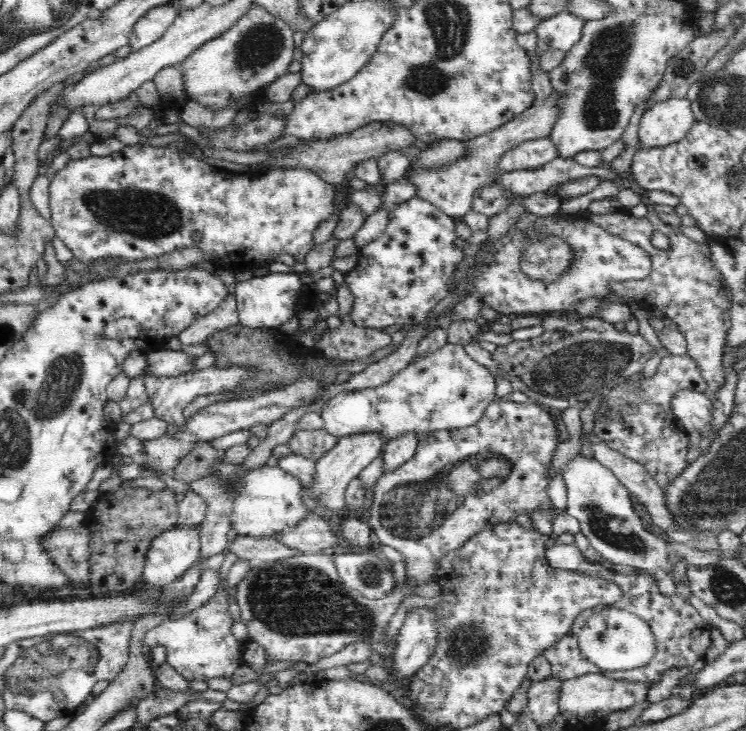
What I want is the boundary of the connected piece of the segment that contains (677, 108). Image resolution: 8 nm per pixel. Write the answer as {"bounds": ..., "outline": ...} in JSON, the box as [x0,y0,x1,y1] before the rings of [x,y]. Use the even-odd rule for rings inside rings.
{"bounds":[639,98,695,148],"outline":[[[687,98],[658,102],[643,113],[639,122],[641,147],[662,148],[684,140],[695,122],[695,115]]]}

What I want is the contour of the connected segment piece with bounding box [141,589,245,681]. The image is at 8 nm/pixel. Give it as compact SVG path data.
M220 589L208 604L200 606L198 610L192 610L180 620L166 620L156 628L147 630L141 643L151 648L164 645L171 668L176 669L186 680L206 681L214 676L230 679L234 670L244 663L242 652L245 643L240 643L230 633L230 626L234 620L226 607L226 597Z

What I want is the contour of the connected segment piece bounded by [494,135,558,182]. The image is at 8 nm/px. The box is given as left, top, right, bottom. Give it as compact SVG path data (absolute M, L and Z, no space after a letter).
M550 135L526 140L516 148L505 152L504 156L500 158L500 168L498 168L498 174L494 176L494 180L498 182L499 176L504 171L541 167L557 156L558 147L556 147Z

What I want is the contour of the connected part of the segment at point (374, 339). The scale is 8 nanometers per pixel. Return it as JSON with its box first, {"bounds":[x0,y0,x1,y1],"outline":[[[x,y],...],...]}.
{"bounds":[315,282,392,361],"outline":[[[345,282],[338,292],[338,318],[340,326],[334,330],[326,330],[315,348],[328,359],[342,361],[358,360],[374,354],[374,351],[391,344],[392,336],[382,329],[357,326],[350,317],[354,296]]]}

